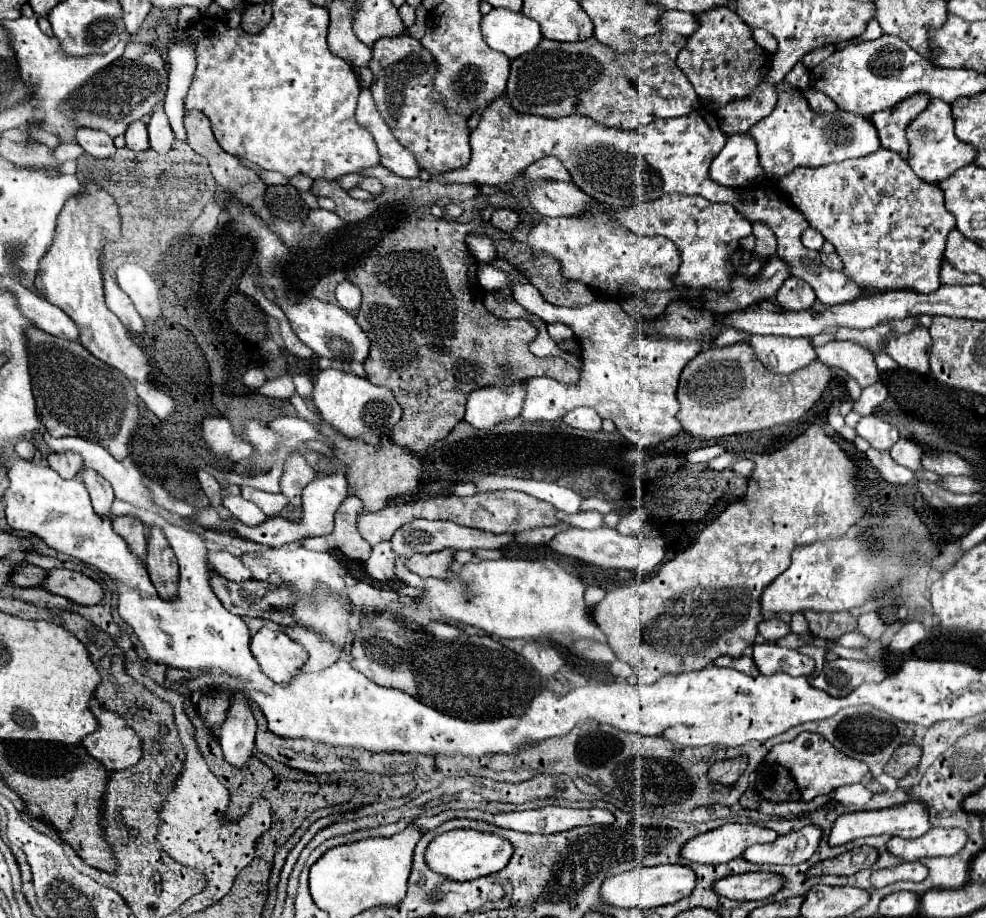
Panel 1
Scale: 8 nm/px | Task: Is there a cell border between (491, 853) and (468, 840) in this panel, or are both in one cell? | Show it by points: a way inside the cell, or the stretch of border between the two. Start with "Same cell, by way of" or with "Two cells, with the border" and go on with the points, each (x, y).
Same cell, by way of (480, 846)

